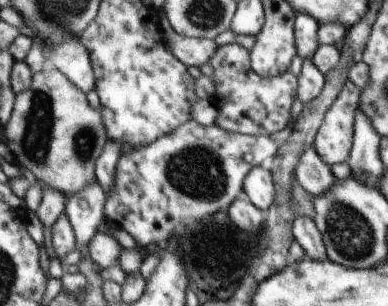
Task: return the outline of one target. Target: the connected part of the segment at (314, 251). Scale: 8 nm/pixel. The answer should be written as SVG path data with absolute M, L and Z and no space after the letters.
M297 216L292 226L292 233L294 240L301 245L307 257L313 261L328 260L323 237L313 219Z

